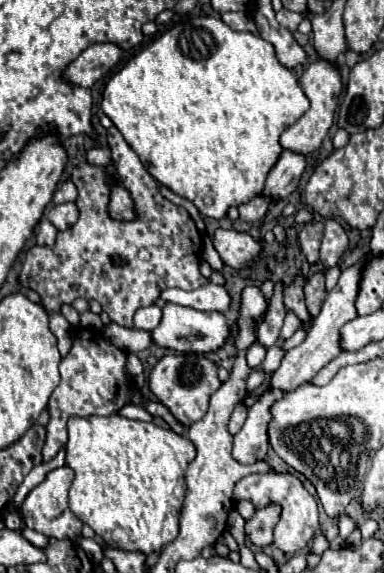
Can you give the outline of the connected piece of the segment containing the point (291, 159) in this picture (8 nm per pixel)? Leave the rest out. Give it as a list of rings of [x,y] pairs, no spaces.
[[[283,151],[279,161],[273,165],[273,169],[267,175],[267,183],[263,189],[263,197],[269,201],[279,201],[287,199],[295,187],[299,185],[299,179],[305,171],[305,157],[297,155],[293,151]]]

